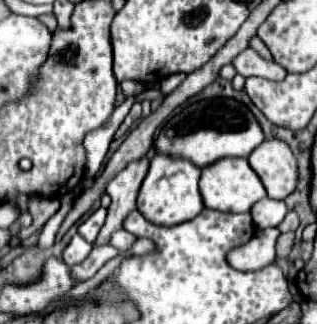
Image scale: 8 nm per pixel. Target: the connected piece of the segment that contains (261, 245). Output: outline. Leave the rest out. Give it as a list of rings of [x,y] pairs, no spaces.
[[[279,229],[257,231],[257,235],[249,243],[241,245],[239,249],[229,251],[227,261],[239,271],[261,269],[275,261],[275,243],[279,235],[281,235]]]

